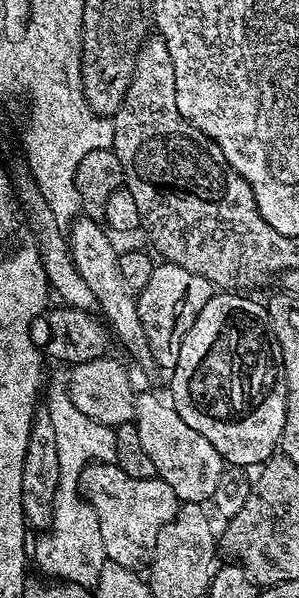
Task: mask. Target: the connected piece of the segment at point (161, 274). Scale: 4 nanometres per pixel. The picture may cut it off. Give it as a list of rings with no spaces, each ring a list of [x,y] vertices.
[[[161,261],[153,265],[150,281],[146,288],[136,294],[136,303],[142,329],[146,332],[146,344],[150,344],[152,361],[157,367],[160,365],[164,372],[172,371],[178,364],[182,340],[186,340],[186,332],[190,332],[194,320],[198,320],[198,312],[206,308],[213,293],[214,287],[210,280],[194,272],[186,272],[186,268],[178,264]]]

